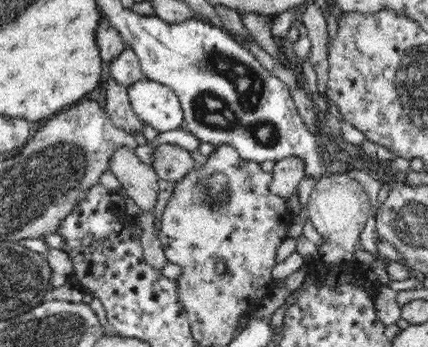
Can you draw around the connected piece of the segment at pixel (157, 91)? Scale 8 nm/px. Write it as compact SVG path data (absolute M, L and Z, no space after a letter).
M145 78L127 86L127 92L135 116L141 123L163 133L179 129L184 122L179 99L169 87Z

